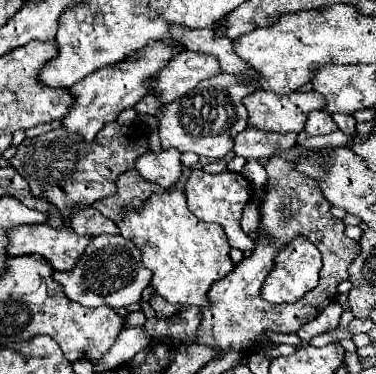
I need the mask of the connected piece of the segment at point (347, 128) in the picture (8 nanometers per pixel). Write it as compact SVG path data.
M334 113L332 119L334 119L334 123L338 125L338 129L342 133L346 133L346 135L354 135L356 133L356 119L352 115L338 115L338 113Z

